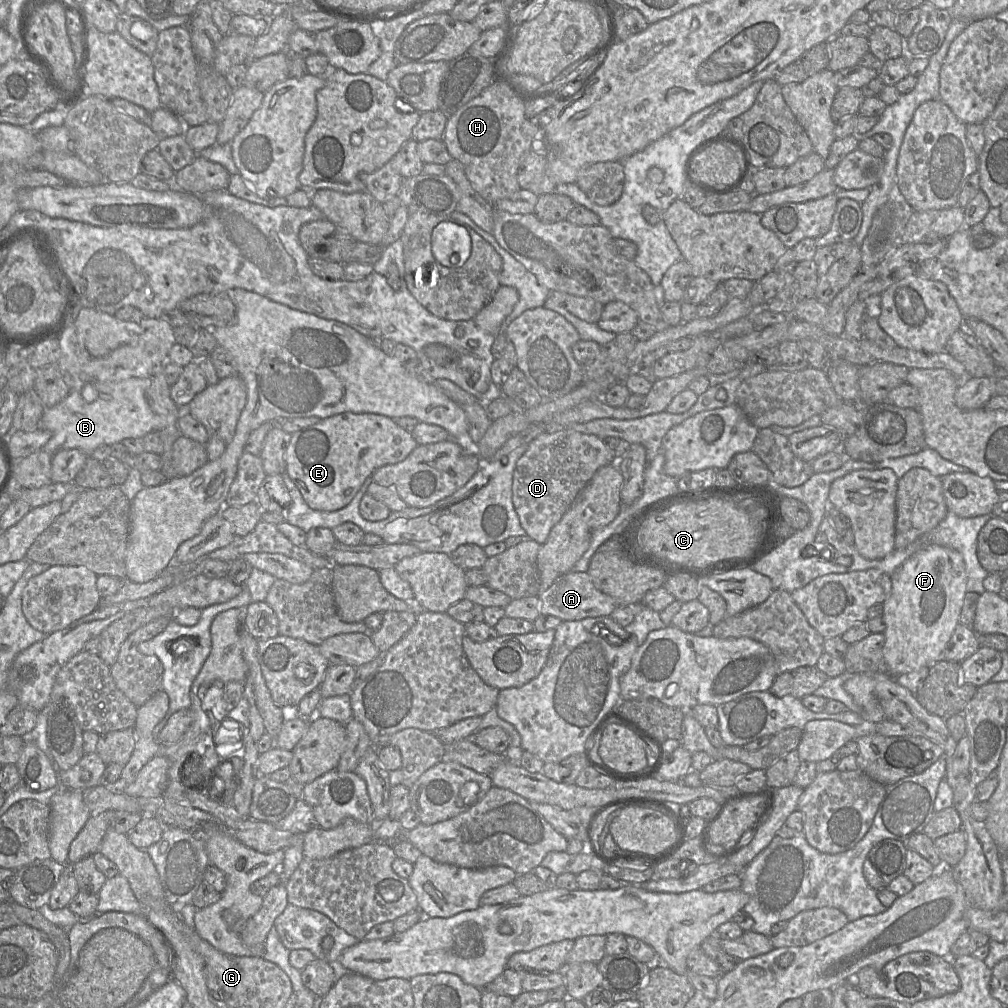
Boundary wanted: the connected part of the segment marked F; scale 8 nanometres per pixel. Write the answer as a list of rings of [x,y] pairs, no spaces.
[[[930,545],[908,558],[892,575],[892,589],[883,602],[886,624],[883,657],[894,677],[931,667],[941,655],[960,623],[967,573],[962,555],[951,548]]]

